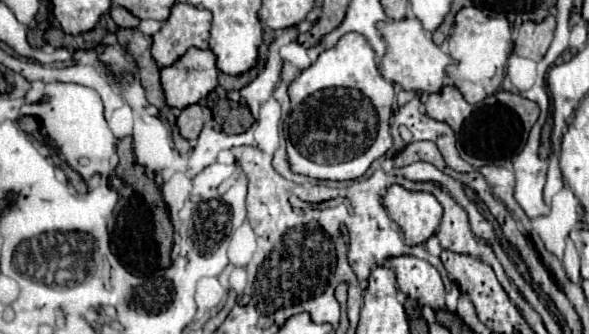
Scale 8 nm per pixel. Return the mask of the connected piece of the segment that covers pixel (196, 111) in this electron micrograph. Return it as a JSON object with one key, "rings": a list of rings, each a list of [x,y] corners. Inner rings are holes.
{"rings":[[[191,105],[181,111],[177,117],[177,127],[181,129],[181,137],[187,141],[193,141],[199,137],[203,125],[211,121],[211,111],[205,105]]]}

